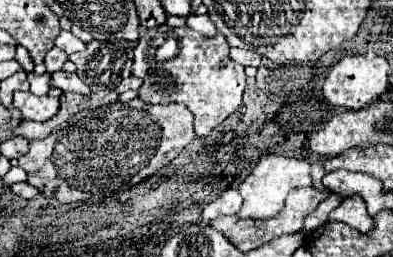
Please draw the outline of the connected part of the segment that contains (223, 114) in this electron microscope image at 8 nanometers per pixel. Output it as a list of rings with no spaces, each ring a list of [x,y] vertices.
[[[163,24],[157,26],[157,30],[145,30],[145,34],[139,38],[135,46],[133,74],[143,80],[143,88],[139,88],[139,98],[147,100],[149,104],[169,104],[175,100],[183,102],[195,116],[197,136],[207,136],[215,126],[223,124],[241,106],[241,94],[245,88],[245,70],[229,58],[227,40],[223,40],[223,36],[219,34],[215,38],[205,38],[189,26],[169,28],[167,24]]]

